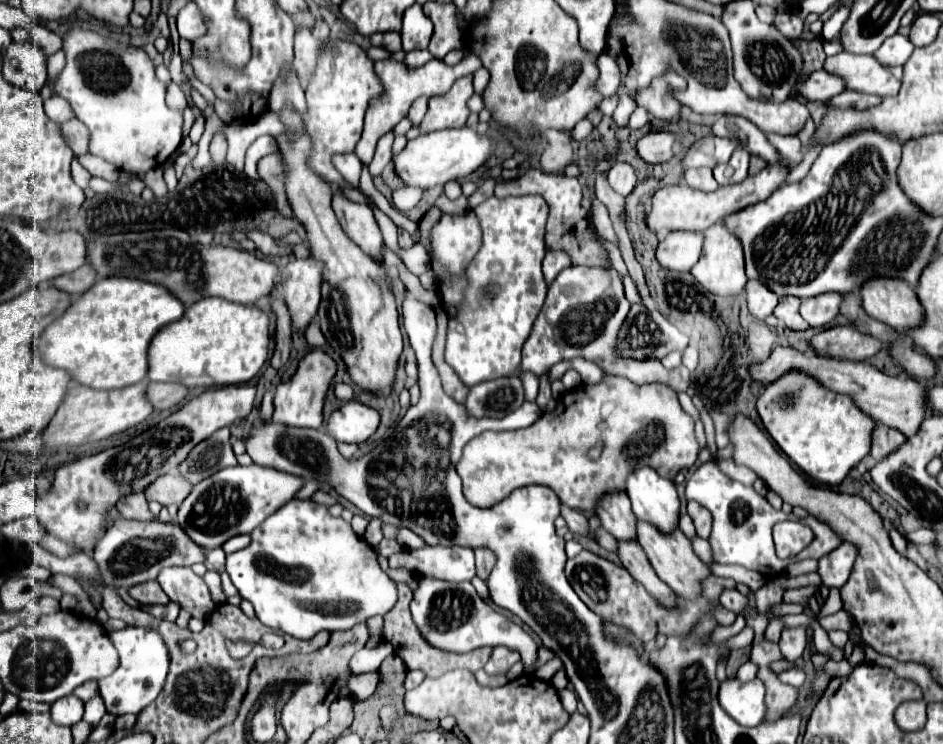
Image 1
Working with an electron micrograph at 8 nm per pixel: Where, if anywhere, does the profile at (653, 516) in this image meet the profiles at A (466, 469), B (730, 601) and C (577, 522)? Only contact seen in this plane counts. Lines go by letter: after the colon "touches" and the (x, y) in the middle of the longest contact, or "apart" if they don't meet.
A: touches (652, 469)
B: apart
C: apart

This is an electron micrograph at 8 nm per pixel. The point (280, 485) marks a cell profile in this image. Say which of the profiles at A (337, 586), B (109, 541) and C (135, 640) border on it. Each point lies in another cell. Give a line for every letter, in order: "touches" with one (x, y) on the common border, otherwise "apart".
A: touches (272, 514)
B: touches (189, 535)
C: apart

